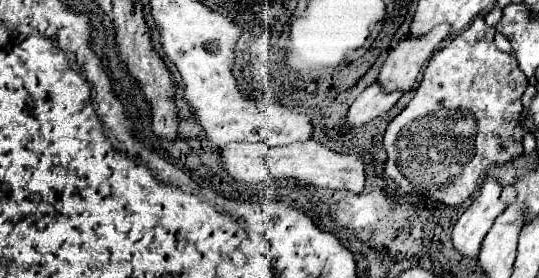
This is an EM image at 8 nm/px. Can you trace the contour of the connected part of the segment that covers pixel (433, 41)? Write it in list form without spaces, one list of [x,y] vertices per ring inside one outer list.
[[[441,24],[423,36],[409,36],[391,48],[385,64],[381,66],[379,82],[385,92],[411,90],[421,68],[431,58],[435,48],[449,36],[449,24]]]

